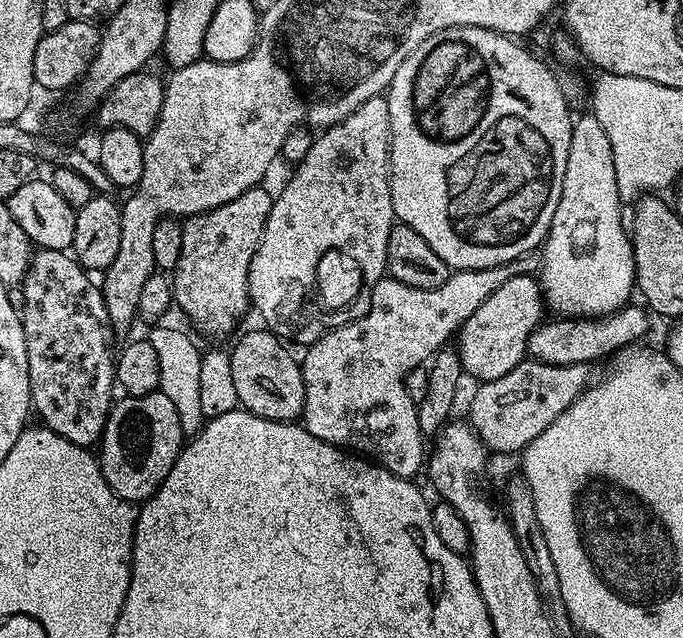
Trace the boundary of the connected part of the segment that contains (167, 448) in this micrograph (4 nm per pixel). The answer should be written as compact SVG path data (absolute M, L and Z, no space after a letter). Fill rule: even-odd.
M157 390L145 396L125 395L120 399L109 410L104 434L98 441L100 469L116 496L129 502L143 502L156 493L166 478L186 437L178 410L174 410L174 402L166 394Z

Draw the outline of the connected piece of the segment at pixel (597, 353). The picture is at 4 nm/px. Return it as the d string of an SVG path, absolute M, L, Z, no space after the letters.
M629 302L624 307L612 312L608 316L598 316L595 318L552 318L552 321L541 323L539 328L535 328L528 339L527 355L538 362L546 362L550 366L574 366L575 364L595 365L596 360L603 356L615 357L621 350L635 345L636 340L640 340L648 332L648 316L650 312L647 307L639 303Z

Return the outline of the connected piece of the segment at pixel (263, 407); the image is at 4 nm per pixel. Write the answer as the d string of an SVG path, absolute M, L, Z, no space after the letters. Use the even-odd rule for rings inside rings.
M271 330L248 332L230 348L231 373L239 407L267 420L292 422L304 410L304 379L300 364L288 353L289 345Z

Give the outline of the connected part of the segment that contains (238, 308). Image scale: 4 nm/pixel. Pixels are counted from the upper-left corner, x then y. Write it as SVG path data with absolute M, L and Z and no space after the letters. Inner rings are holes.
M257 186L238 194L230 202L209 212L200 212L183 221L182 254L178 266L171 273L172 299L188 315L188 320L204 336L228 336L240 324L244 311L249 311L248 267L260 245L266 218L272 209L274 196L264 186Z

